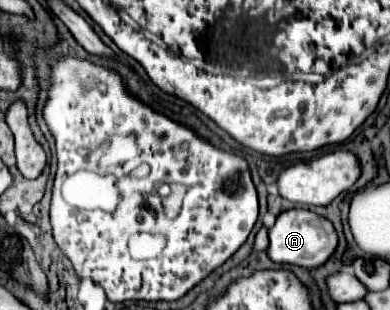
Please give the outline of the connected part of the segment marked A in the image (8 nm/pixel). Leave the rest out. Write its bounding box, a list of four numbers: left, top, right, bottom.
[267,209,339,269]

